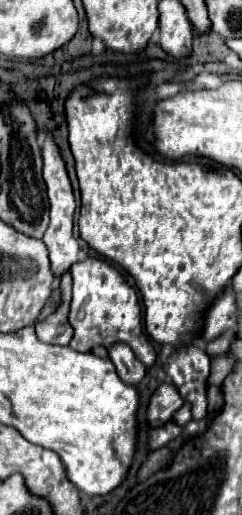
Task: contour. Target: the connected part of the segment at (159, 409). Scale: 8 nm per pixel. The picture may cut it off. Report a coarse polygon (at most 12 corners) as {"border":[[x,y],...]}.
{"border":[[161,383],[147,407],[159,427],[183,405],[173,383]]}

